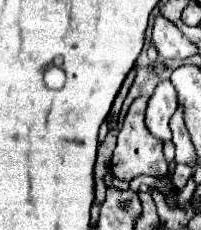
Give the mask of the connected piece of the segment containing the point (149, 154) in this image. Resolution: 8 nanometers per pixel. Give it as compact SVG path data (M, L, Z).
M148 96L136 98L124 118L122 130L118 132L118 144L116 144L116 150L112 156L112 172L120 180L132 180L134 176L140 176L140 174L158 176L158 178L168 174L168 162L164 160L164 154L162 154L162 142L158 138L154 138L144 124L146 104L148 104Z

